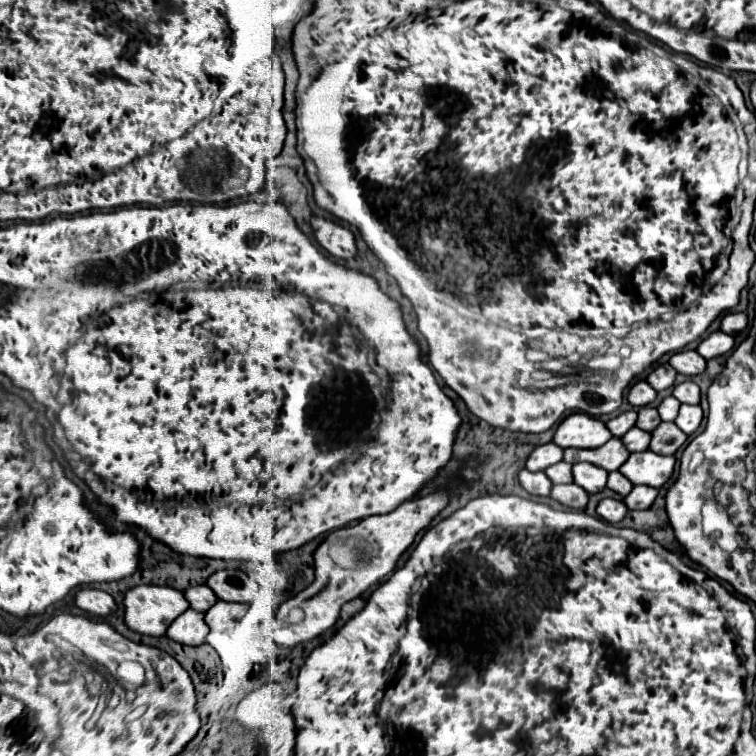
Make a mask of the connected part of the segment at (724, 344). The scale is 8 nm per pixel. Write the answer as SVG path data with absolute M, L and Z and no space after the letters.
M714 331L704 341L700 341L696 351L704 359L712 359L712 357L720 357L720 355L732 351L732 347L734 347L734 337L732 335L726 335L722 331Z

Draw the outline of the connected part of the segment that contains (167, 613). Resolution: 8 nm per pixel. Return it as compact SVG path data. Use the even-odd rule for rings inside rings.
M138 585L124 595L126 625L142 635L164 637L170 623L190 605L182 591L158 585Z

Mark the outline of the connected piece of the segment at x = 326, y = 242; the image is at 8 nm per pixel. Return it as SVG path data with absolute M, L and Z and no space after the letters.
M312 217L310 221L316 241L336 259L354 259L358 255L358 247L350 229L328 221L324 217Z

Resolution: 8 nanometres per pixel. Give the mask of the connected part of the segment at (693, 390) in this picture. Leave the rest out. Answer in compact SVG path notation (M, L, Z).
M684 381L674 387L674 397L680 403L700 403L700 387L694 381Z

